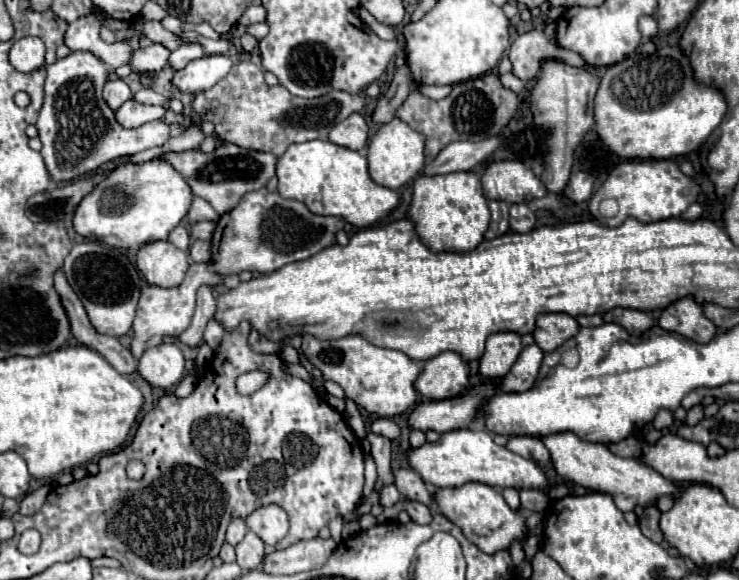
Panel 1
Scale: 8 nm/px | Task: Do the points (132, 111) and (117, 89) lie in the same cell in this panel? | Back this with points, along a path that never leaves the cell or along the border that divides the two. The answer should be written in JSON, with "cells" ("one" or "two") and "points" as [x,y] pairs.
{"cells":"two","points":[[115,111],[117,111],[121,106],[124,106],[125,102],[128,102],[130,99],[134,99]]}

